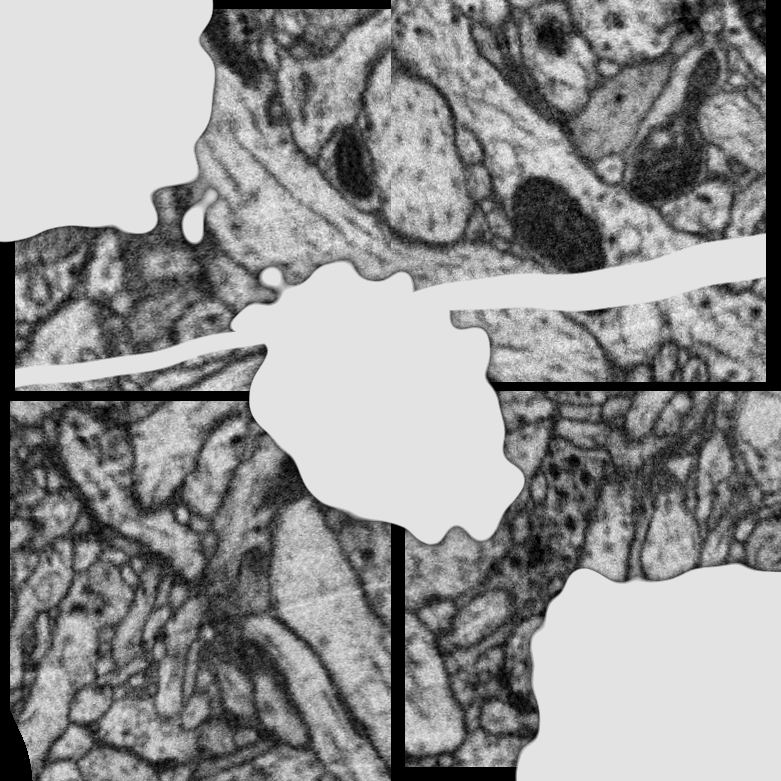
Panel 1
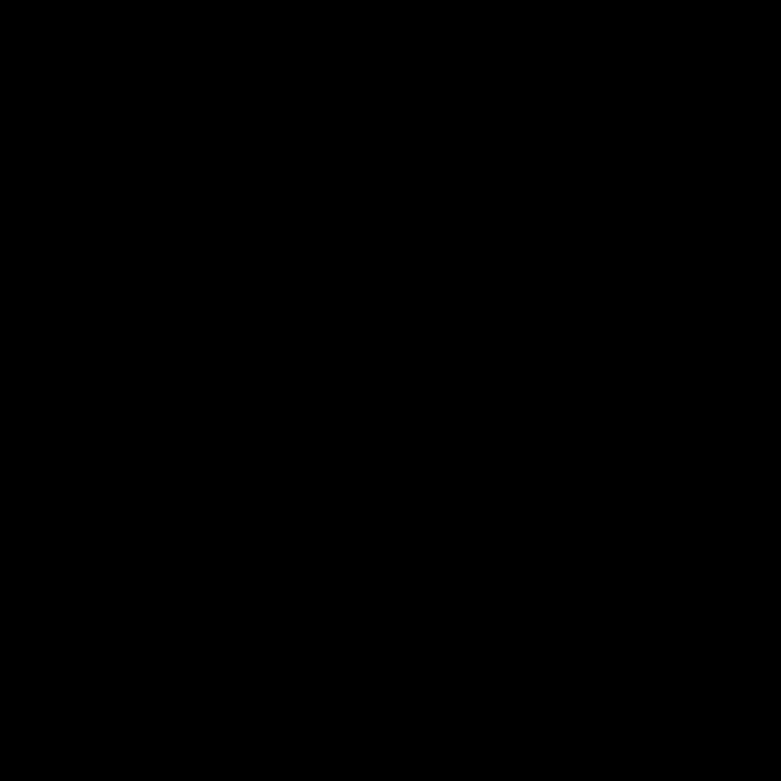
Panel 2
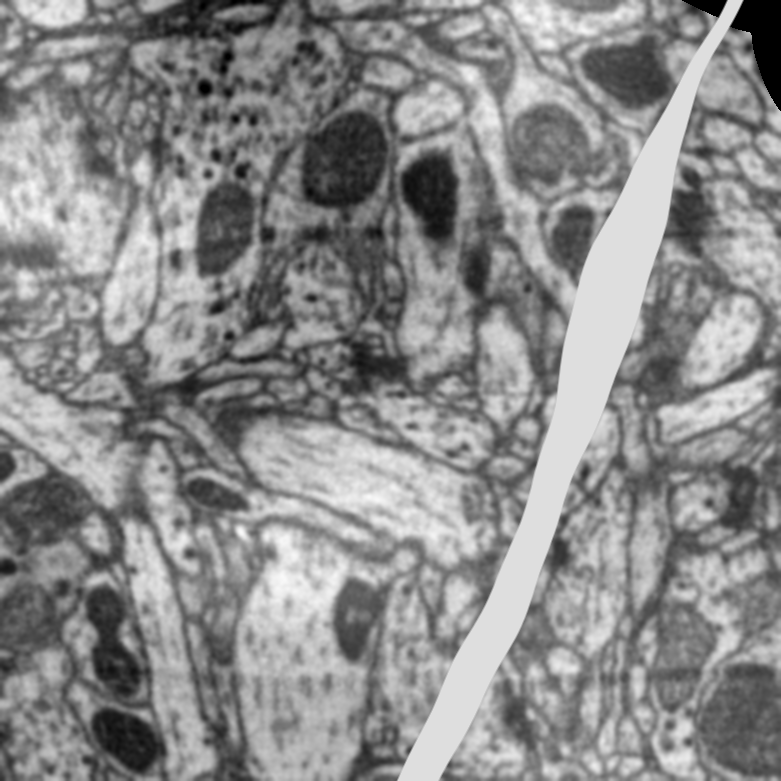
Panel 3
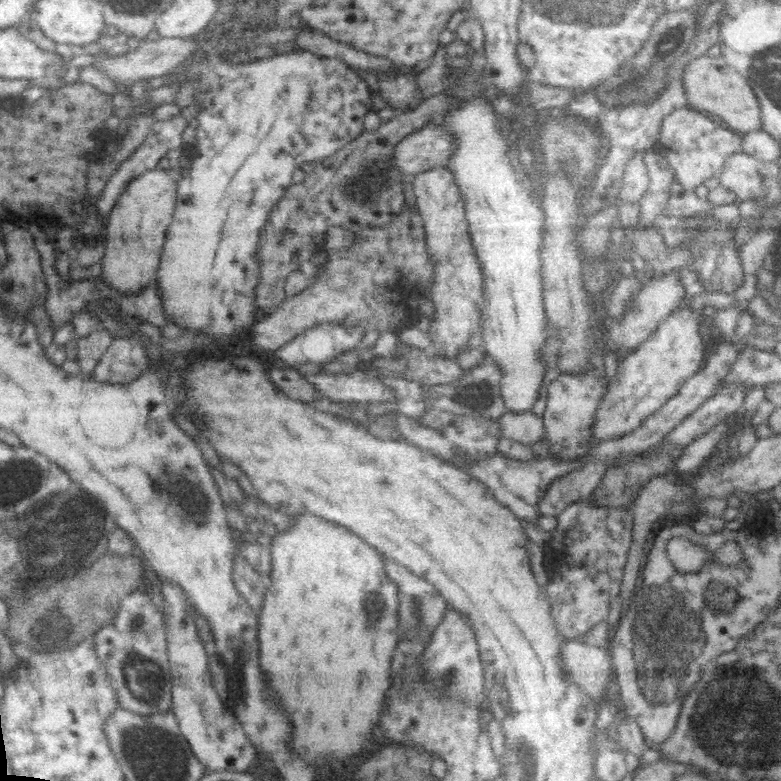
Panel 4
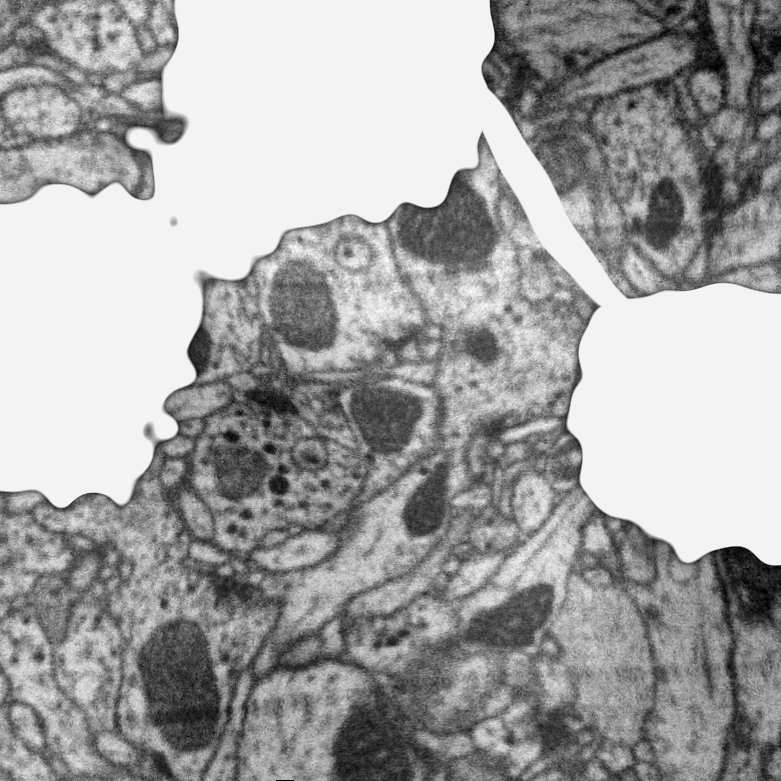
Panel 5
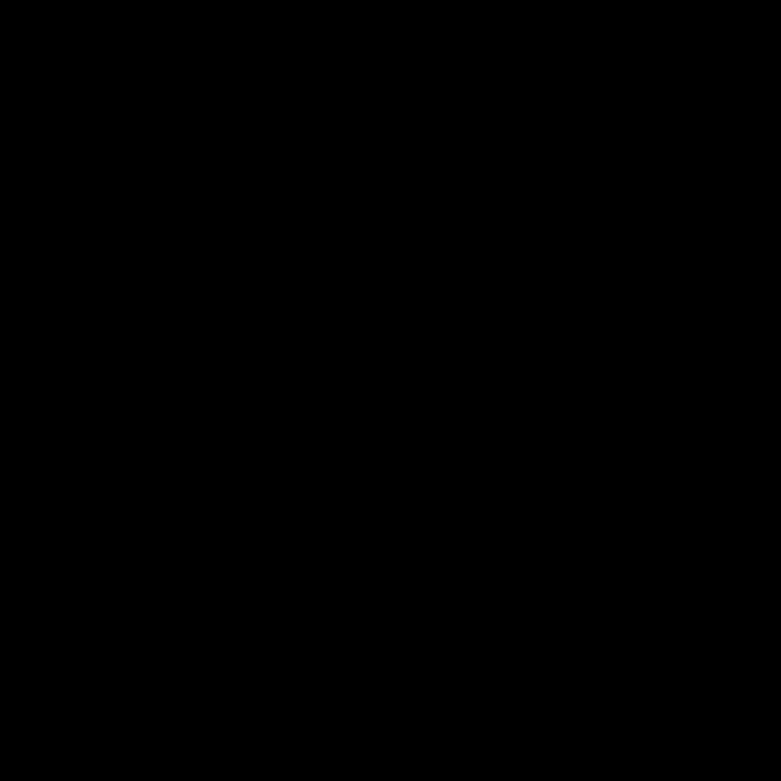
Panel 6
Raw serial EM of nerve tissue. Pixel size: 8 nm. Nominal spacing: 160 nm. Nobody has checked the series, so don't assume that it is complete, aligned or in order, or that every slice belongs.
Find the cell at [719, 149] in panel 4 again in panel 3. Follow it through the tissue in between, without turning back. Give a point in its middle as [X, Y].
[721, 134]

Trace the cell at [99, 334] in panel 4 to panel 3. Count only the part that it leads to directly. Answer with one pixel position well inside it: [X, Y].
[89, 340]

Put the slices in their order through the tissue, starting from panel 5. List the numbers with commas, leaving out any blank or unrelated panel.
5, 3, 4, 1

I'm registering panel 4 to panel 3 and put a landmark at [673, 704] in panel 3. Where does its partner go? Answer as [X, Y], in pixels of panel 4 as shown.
[661, 705]

